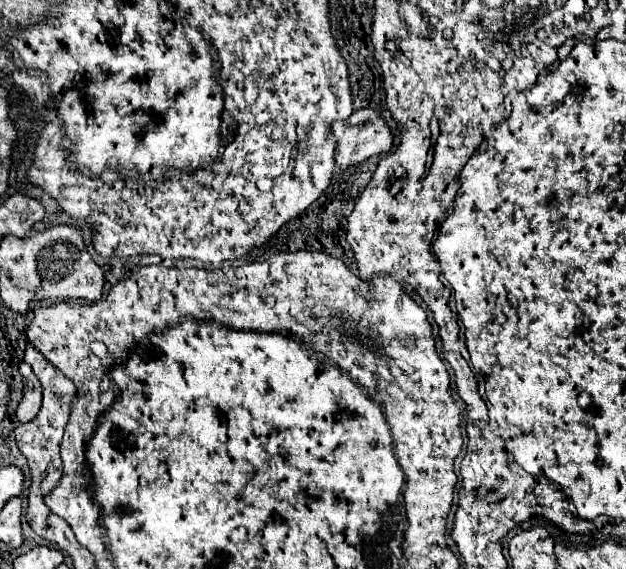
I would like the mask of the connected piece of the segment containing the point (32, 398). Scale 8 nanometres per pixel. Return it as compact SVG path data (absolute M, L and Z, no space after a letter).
M22 363L20 373L22 373L22 383L24 383L24 393L22 393L22 399L18 403L16 417L22 423L26 423L38 415L38 409L42 405L42 385L40 385L38 377L32 373L30 365Z

